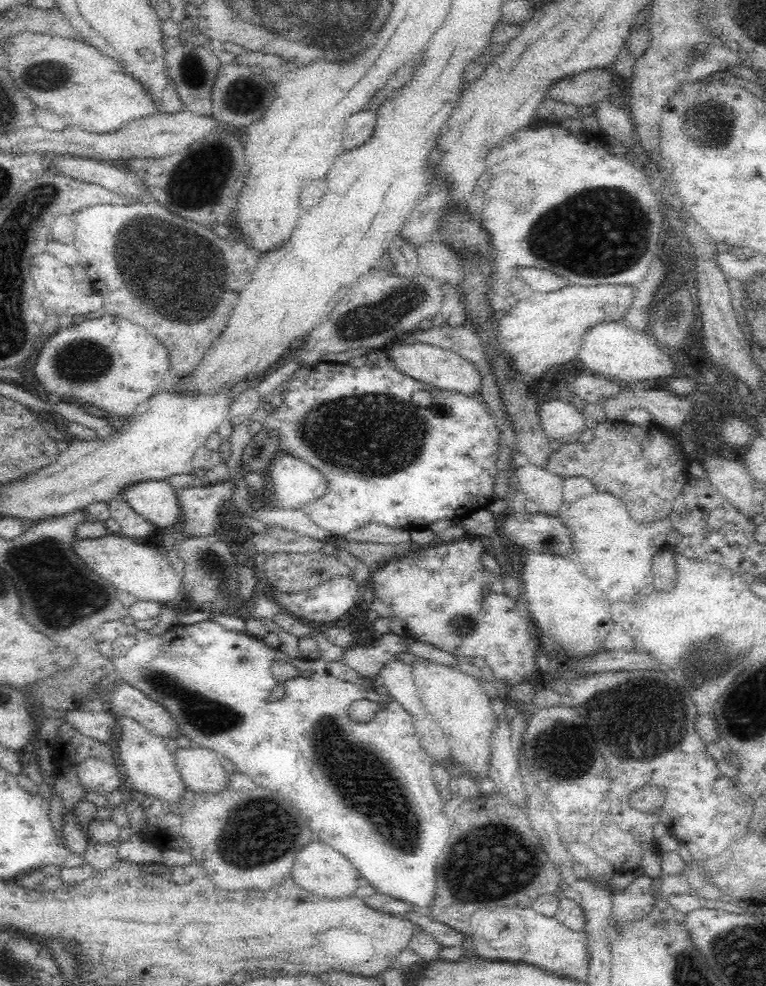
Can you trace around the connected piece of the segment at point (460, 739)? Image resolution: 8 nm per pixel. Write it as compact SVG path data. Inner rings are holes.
M409 656L407 658L397 657L394 659L390 659L388 662L384 662L384 666L380 668L377 679L379 684L382 684L387 688L388 696L394 699L395 702L398 702L406 710L409 714L412 714L413 726L415 727L415 734L422 738L422 744L426 750L428 750L428 754L432 756L432 758L444 758L446 760L450 760L454 764L458 766L462 766L464 773L477 777L477 779L481 779L483 777L487 777L488 770L490 769L490 740L491 735L493 734L493 729L497 724L497 716L498 716L498 704L491 700L485 692L482 690L482 684L480 680L477 678L475 673L466 674L461 672L456 668L452 668L449 664L443 665L438 664L436 662L430 661L429 659L424 659L424 657L419 656Z

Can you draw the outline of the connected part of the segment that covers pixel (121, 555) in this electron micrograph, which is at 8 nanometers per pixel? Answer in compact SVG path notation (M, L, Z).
M114 533L95 539L78 539L76 554L118 592L132 594L138 601L156 602L163 607L182 594L181 575L174 571L170 556L163 556L156 546Z

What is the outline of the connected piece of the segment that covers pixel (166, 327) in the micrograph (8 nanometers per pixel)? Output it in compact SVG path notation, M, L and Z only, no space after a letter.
M151 199L144 203L135 202L132 204L130 202L127 204L97 204L96 206L86 206L84 210L80 210L76 214L76 220L73 223L75 226L73 229L75 238L73 245L78 251L78 264L84 270L81 277L97 293L105 312L138 324L138 326L146 328L148 332L152 332L156 338L160 338L162 344L168 348L168 354L170 354L170 366L172 366L171 374L173 379L183 377L184 374L187 375L195 371L197 369L196 366L200 364L200 360L208 354L212 343L227 327L226 322L230 320L230 314L232 314L232 310L234 310L234 306L238 302L239 296L241 295L240 292L246 288L248 280L252 278L252 272L256 268L256 260L260 260L260 258L256 254L252 254L252 250L246 244L236 242L236 240L224 240L224 238L216 236L212 230L206 230L206 228L202 228L198 224L192 224L192 222L186 221L184 218L166 210L156 200Z

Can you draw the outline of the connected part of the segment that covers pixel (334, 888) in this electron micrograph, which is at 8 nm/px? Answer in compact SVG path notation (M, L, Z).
M312 842L296 854L296 862L292 864L290 876L296 876L296 880L300 880L302 888L318 890L314 894L324 896L324 898L350 896L358 888L358 880L360 880L360 874L356 874L354 866L340 852L332 850L330 846L326 846L322 842Z

